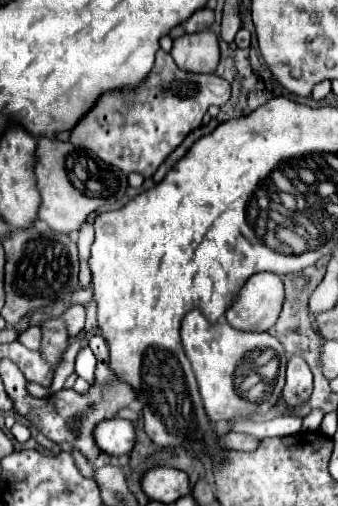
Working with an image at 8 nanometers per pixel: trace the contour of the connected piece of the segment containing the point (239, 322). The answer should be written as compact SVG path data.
M255 273L239 289L225 317L237 329L269 331L281 313L281 305L281 277L275 273Z

